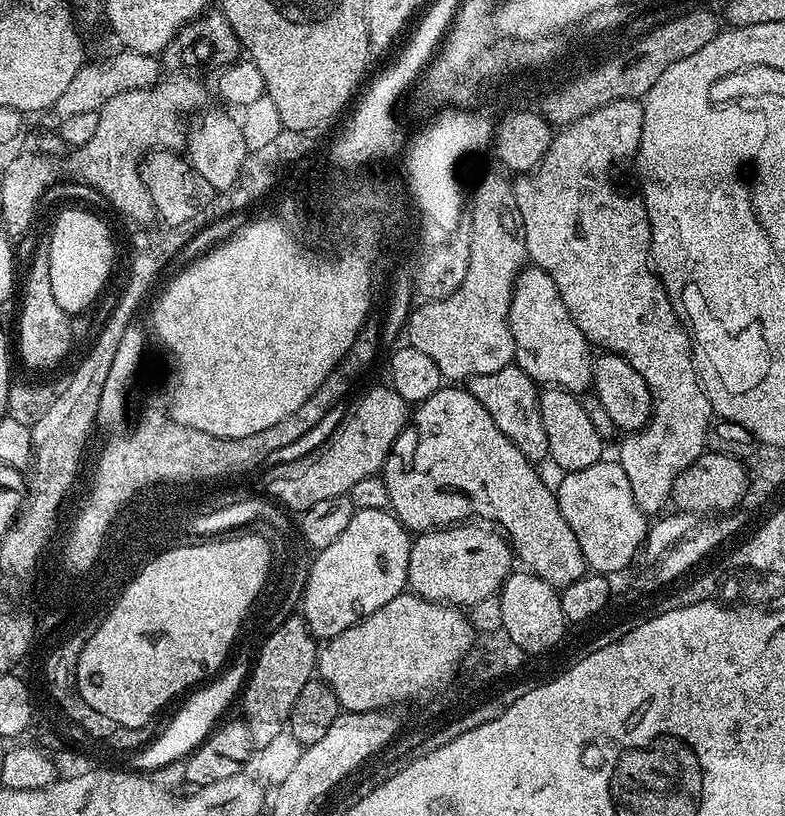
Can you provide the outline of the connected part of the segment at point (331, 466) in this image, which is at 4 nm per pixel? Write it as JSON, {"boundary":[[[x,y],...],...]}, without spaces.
{"boundary":[[[383,387],[370,389],[345,414],[340,429],[325,444],[310,449],[297,460],[282,461],[265,474],[264,488],[277,505],[293,514],[305,512],[314,506],[314,502],[347,496],[354,482],[362,482],[362,478],[377,475],[383,469],[389,454],[396,447],[396,440],[405,435],[404,427],[410,424],[410,405],[392,387]]]}

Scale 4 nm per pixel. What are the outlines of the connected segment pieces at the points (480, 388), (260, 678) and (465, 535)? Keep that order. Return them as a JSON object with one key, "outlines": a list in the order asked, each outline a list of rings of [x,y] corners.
{"outlines":[[[[509,366],[502,370],[494,370],[494,374],[482,374],[474,376],[467,381],[467,390],[486,406],[490,418],[494,418],[494,426],[522,450],[522,454],[527,460],[539,462],[547,461],[548,443],[546,442],[546,430],[542,426],[540,417],[540,397],[538,395],[538,385],[535,380],[531,380],[521,368]]],[[[303,615],[288,616],[268,637],[264,640],[264,645],[260,648],[260,653],[256,656],[256,661],[251,661],[250,671],[246,677],[246,683],[242,689],[242,701],[244,700],[243,719],[248,725],[252,735],[252,743],[256,748],[266,746],[273,738],[278,738],[288,727],[290,710],[294,710],[294,702],[298,699],[298,693],[302,691],[302,686],[313,679],[318,668],[318,640],[312,635],[308,628],[308,623],[304,621]]],[[[461,522],[431,532],[421,532],[412,540],[408,588],[423,600],[468,610],[482,602],[482,598],[497,595],[505,578],[511,576],[513,571],[514,553],[491,527],[480,522]]]]}

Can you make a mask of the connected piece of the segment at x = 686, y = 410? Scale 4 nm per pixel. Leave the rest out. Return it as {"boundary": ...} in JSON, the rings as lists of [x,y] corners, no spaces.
{"boundary":[[[639,99],[615,100],[588,113],[587,116],[578,118],[578,122],[561,127],[553,135],[552,144],[546,150],[545,156],[541,158],[540,164],[531,174],[517,175],[511,181],[511,186],[514,202],[518,206],[518,214],[520,215],[520,227],[524,230],[528,260],[546,274],[550,274],[550,278],[554,278],[554,286],[558,286],[558,294],[562,294],[562,302],[566,302],[566,310],[570,314],[570,318],[578,326],[578,330],[582,330],[582,334],[588,339],[589,345],[606,352],[614,352],[616,355],[626,358],[626,362],[630,362],[630,366],[634,366],[634,370],[638,370],[638,374],[642,374],[642,378],[646,378],[648,390],[652,395],[652,416],[645,428],[623,437],[624,441],[620,444],[618,462],[622,466],[622,470],[626,472],[626,478],[630,478],[630,490],[634,490],[634,502],[638,502],[638,506],[646,514],[653,514],[652,512],[660,514],[665,511],[664,503],[667,505],[672,499],[672,487],[678,478],[678,474],[682,474],[686,470],[686,466],[693,464],[706,451],[714,413],[704,393],[704,387],[700,384],[700,377],[696,374],[696,360],[692,356],[692,337],[683,319],[678,315],[677,309],[673,308],[672,299],[668,297],[668,291],[665,290],[660,279],[652,271],[650,222],[644,209],[644,200],[641,199],[639,191],[634,187],[634,180],[630,175],[636,163],[636,151],[642,138],[643,113],[644,105]]]}

